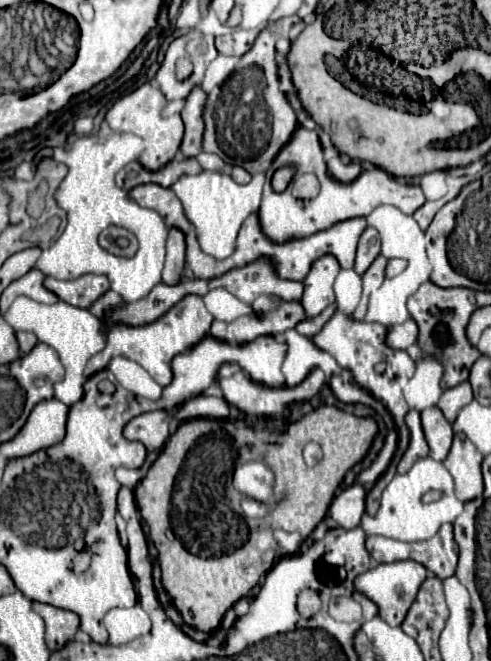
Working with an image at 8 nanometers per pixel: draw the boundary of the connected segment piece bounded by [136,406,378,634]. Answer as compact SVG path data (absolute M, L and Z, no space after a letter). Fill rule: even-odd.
M320 406L318 410L312 410L300 422L288 424L286 432L282 434L272 430L246 428L242 420L228 422L228 420L196 418L182 422L166 442L162 454L152 464L144 480L136 486L136 504L142 520L150 528L150 536L158 550L162 584L170 594L170 598L174 600L184 622L206 634L218 630L224 614L260 582L262 574L266 574L276 564L276 560L282 558L282 556L264 556L266 550L280 550L272 530L274 528L282 528L286 532L300 530L300 534L310 536L312 530L326 516L334 492L342 484L346 472L366 456L376 432L378 428L372 418L356 418L354 414L342 412L334 406ZM308 442L318 442L324 452L324 458L312 468L308 468L302 458L302 448ZM248 452L254 452L254 458L260 458L266 464L270 464L276 474L278 504L270 514L266 514L260 520L248 520L240 512L240 496L232 486L234 466L236 462L246 462Z

